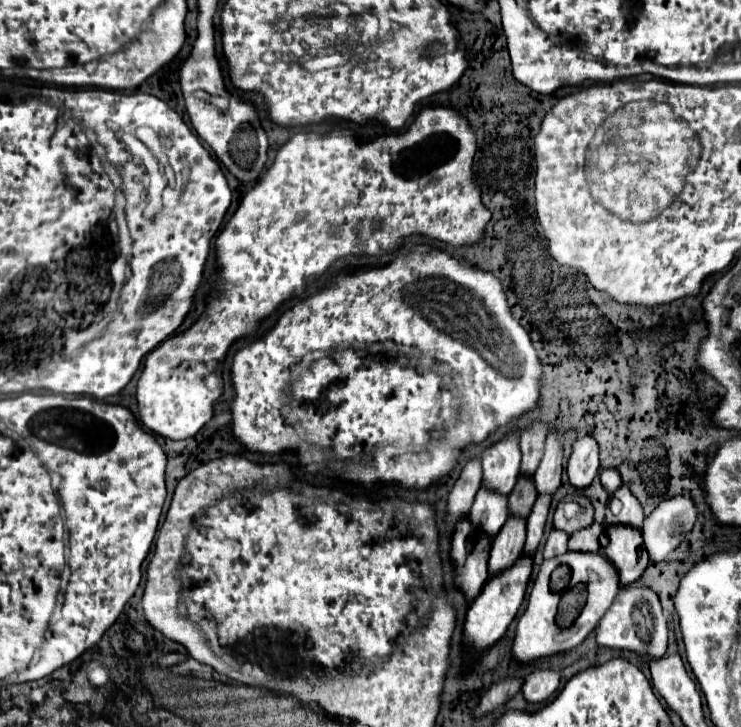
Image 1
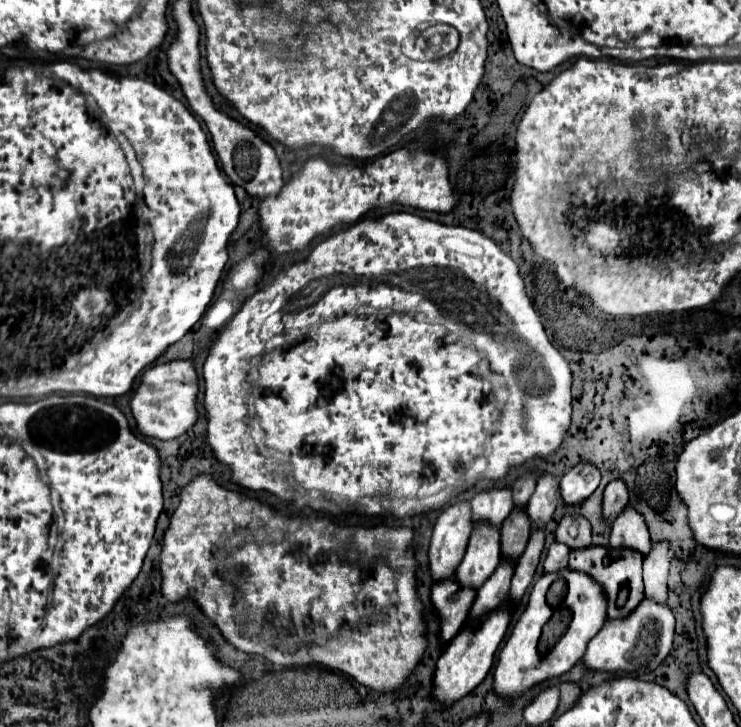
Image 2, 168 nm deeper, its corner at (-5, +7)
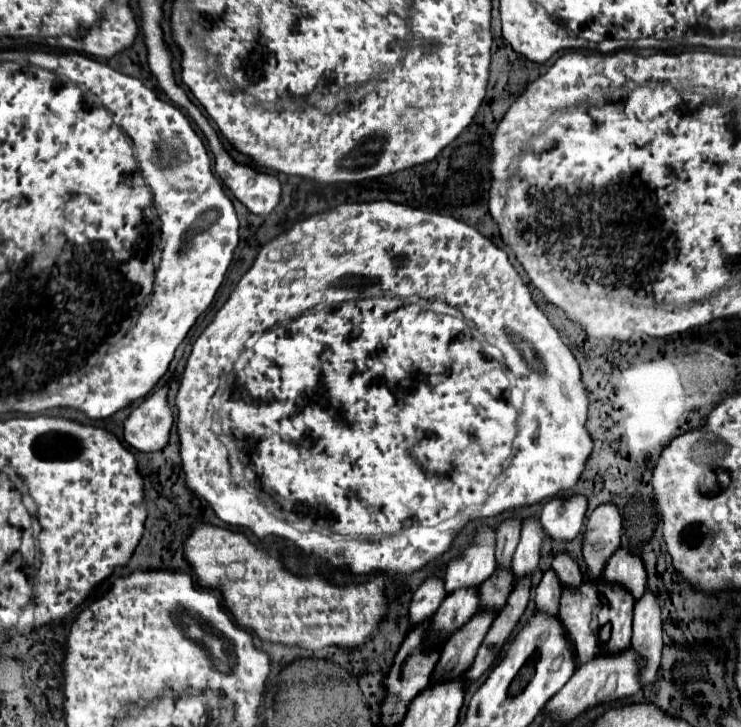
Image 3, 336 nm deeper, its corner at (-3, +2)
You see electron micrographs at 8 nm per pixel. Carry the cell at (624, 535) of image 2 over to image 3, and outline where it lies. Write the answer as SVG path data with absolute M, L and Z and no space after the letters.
M619 547L609 557L609 561L605 563L605 569L603 569L603 577L605 577L605 581L621 583L623 587L627 587L635 599L639 599L643 595L643 589L647 585L647 571L645 571L641 557L633 555L625 547Z

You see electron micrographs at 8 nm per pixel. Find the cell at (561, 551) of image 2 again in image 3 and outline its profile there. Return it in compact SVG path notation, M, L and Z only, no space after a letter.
M547 569L547 573L543 573L541 583L537 585L537 607L549 613L557 613L559 611L559 595L561 595L561 583L557 579L557 573L553 569Z

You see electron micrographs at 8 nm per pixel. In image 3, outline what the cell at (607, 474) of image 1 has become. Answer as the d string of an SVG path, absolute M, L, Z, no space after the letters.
M603 503L589 515L583 535L583 559L587 563L585 581L593 581L593 577L601 575L605 561L621 545L621 533L623 525L615 503Z

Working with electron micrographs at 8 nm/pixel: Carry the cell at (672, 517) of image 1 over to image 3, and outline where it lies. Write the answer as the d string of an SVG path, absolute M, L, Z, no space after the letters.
M645 589L643 597L635 603L633 639L631 639L631 645L635 645L635 649L649 659L643 669L643 685L649 685L657 675L661 661L661 647L663 647L661 635L663 635L663 621L661 621L659 597L651 589Z

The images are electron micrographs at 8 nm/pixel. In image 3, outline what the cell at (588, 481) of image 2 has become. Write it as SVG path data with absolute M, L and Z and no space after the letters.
M571 495L567 499L551 497L541 511L541 525L551 539L571 541L583 529L583 519L587 511L585 495Z

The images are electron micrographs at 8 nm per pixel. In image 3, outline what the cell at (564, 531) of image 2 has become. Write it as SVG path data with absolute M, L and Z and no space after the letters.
M565 551L557 553L553 559L553 569L557 571L561 585L579 585L583 581L583 573L577 563L577 557L573 557L571 553Z

